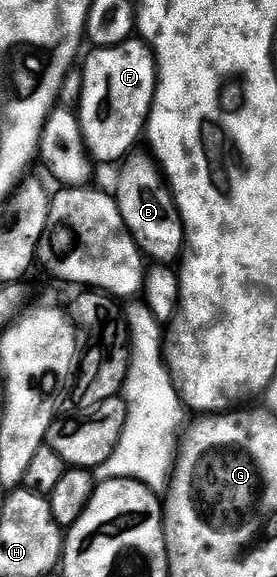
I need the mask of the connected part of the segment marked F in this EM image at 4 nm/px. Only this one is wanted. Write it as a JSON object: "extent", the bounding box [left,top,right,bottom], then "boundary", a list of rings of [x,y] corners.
{"extent":[78,40,156,163],"boundary":[[[129,40],[117,46],[101,46],[91,51],[93,54],[82,63],[84,87],[78,107],[78,117],[84,147],[97,163],[123,163],[133,153],[136,141],[141,141],[148,125],[148,115],[152,113],[152,101],[156,95],[156,56],[151,46],[143,40]]]}

